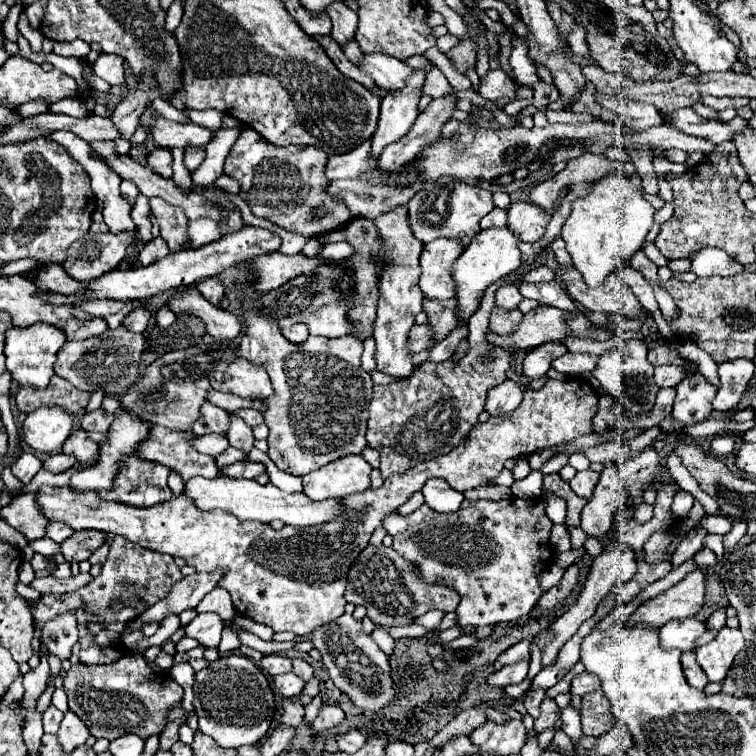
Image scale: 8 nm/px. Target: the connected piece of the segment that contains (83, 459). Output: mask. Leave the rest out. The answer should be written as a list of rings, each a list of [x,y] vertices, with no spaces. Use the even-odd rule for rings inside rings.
[[[76,429],[76,431],[66,439],[66,443],[64,443],[64,447],[62,447],[62,453],[76,457],[78,463],[92,463],[92,461],[96,459],[96,455],[98,455],[98,445],[88,439],[86,431]]]

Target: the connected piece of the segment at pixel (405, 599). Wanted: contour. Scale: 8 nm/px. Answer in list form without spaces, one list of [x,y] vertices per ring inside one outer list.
[[[368,545],[350,567],[348,585],[344,593],[348,603],[362,605],[368,609],[368,617],[378,625],[400,627],[410,625],[412,619],[424,615],[430,609],[440,611],[456,611],[458,593],[448,587],[426,587],[418,575],[414,575],[414,567],[410,567],[402,555],[398,555],[392,547],[372,547]]]

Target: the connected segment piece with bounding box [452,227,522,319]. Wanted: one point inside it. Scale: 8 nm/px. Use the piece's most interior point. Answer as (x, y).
(493, 253)

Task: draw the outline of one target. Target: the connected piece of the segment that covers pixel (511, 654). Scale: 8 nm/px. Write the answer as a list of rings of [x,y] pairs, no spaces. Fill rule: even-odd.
[[[520,641],[516,645],[512,645],[510,649],[506,649],[504,653],[498,655],[498,661],[502,665],[514,665],[522,659],[528,659],[530,657],[530,641]]]

